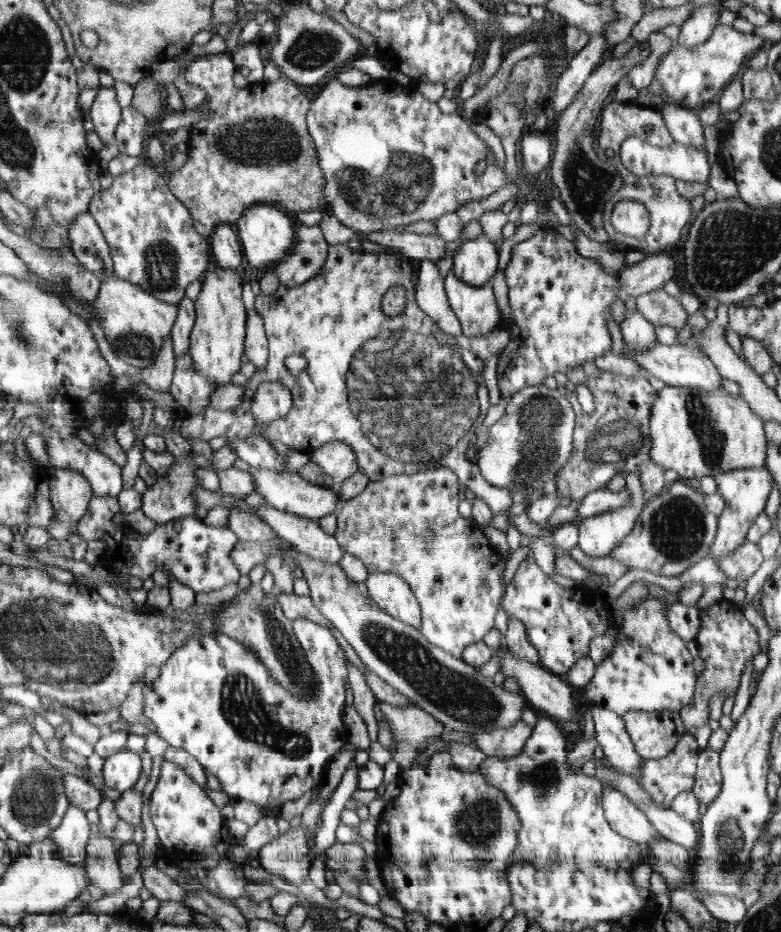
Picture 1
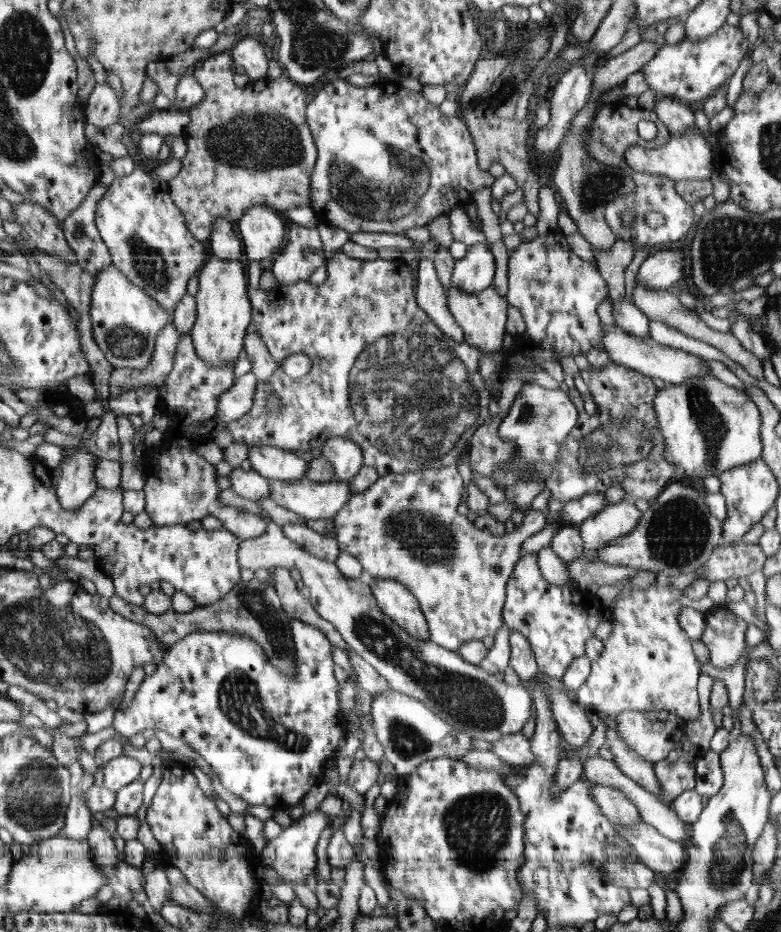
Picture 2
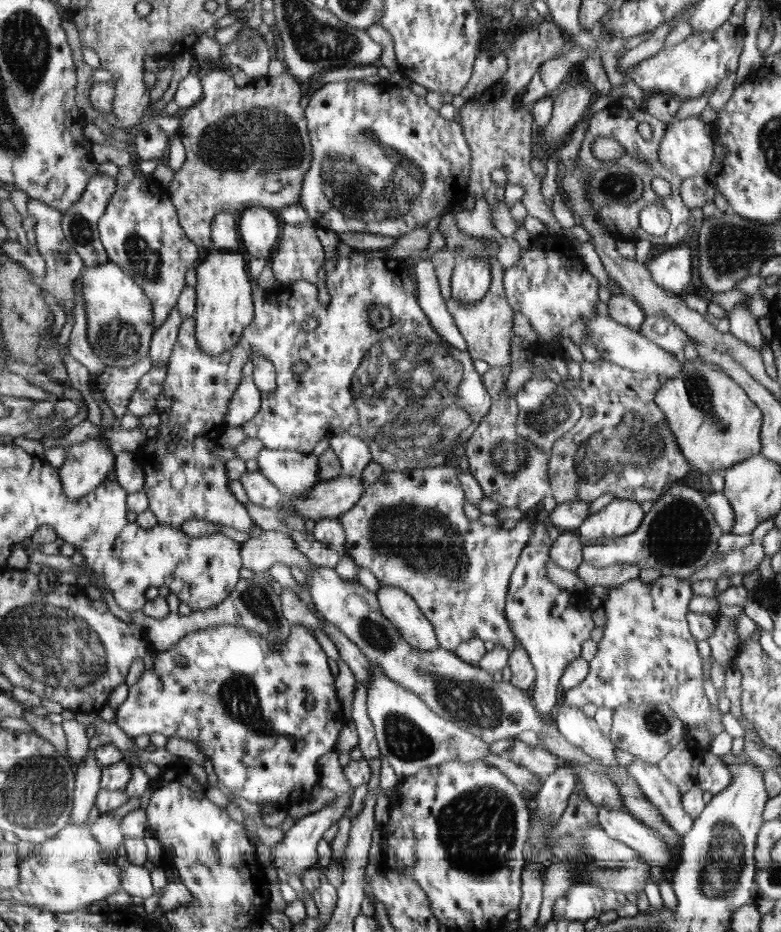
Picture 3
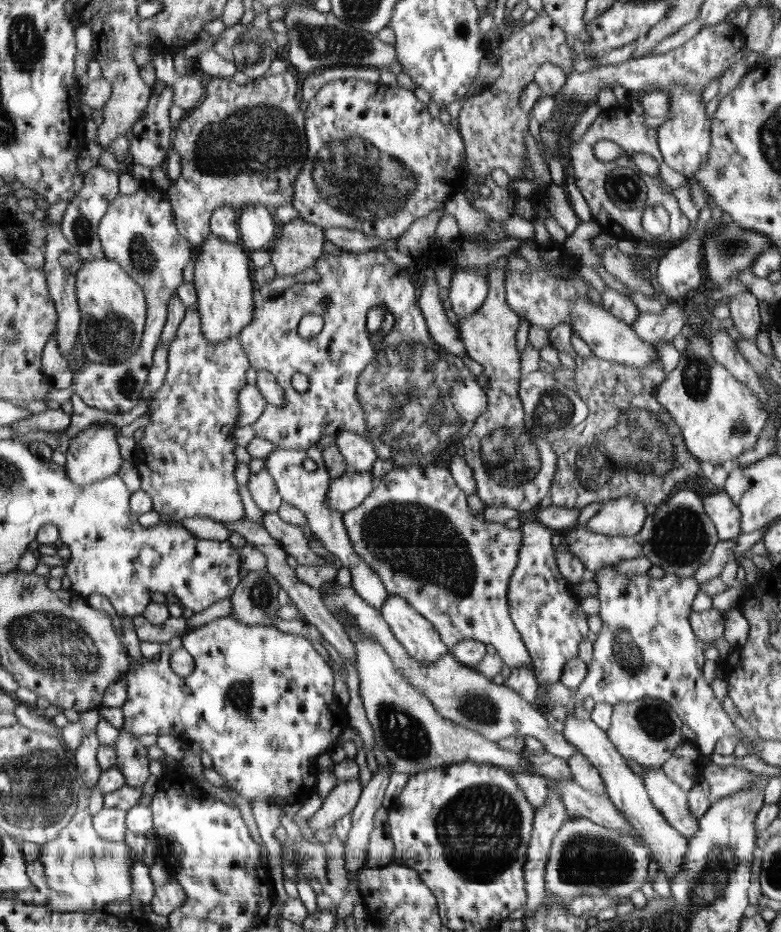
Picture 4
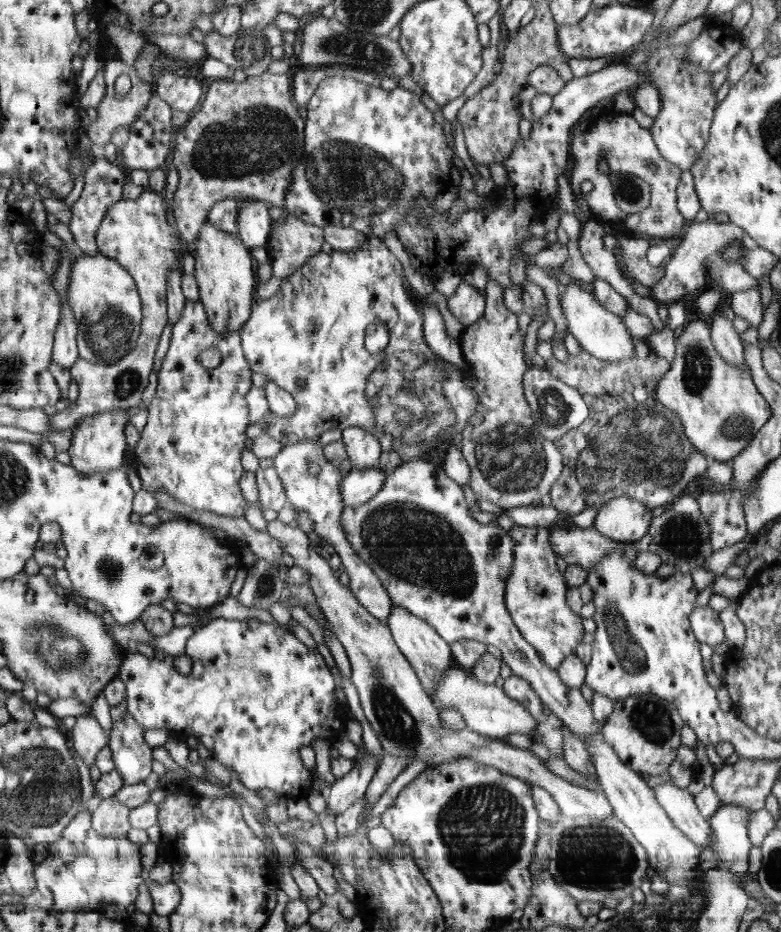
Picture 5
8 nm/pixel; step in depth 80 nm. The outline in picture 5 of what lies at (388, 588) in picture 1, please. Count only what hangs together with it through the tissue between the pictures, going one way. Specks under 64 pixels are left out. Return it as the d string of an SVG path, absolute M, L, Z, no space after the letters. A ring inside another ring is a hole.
M393 604L386 624L391 629L391 634L399 650L410 660L411 667L414 668L415 674L419 676L424 690L435 703L433 694L439 688L442 677L447 677L448 670L455 665L454 656L451 654L451 645L438 633L438 631L427 623L424 619L418 618L411 611L404 609L402 606Z

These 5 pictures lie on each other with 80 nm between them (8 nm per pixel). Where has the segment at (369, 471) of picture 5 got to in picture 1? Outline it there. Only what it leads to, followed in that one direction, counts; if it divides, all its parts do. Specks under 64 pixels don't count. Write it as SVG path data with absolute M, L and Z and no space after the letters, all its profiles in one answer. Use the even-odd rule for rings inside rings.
M267 468L254 469L253 481L255 492L262 494L265 502L271 504L286 514L294 514L300 518L318 520L330 514L336 513L341 498L339 493L332 491L329 483L318 485L305 479L295 471L275 471Z

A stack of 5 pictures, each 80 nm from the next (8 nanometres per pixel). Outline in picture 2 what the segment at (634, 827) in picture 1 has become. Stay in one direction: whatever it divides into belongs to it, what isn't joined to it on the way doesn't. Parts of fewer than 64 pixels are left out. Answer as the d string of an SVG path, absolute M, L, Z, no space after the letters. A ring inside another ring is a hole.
M594 783L591 791L592 798L596 800L596 804L602 808L603 813L613 824L631 826L641 820L641 814L632 804L632 799L626 797L623 792L600 783Z

